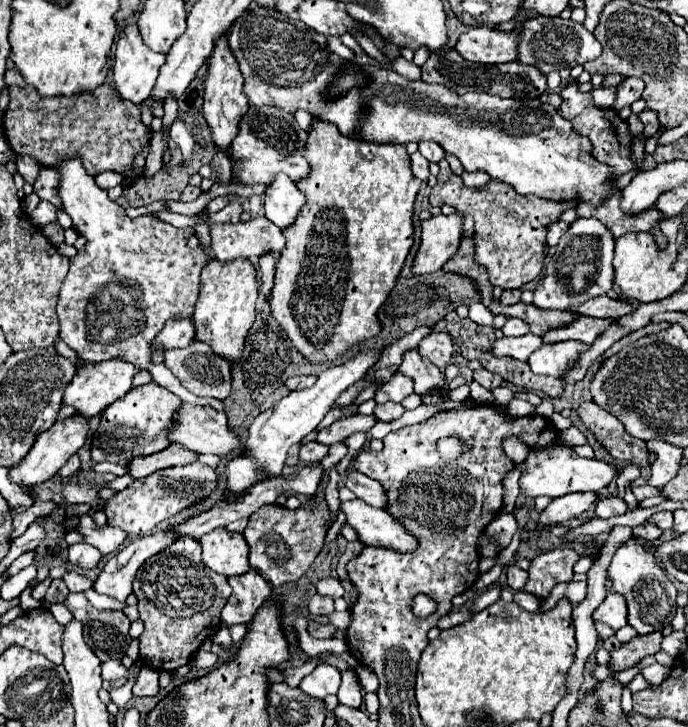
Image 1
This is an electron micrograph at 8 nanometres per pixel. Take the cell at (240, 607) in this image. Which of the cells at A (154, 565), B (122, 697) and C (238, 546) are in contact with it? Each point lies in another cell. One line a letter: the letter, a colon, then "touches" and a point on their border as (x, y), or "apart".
A: touches (226, 601)
B: apart
C: touches (239, 575)

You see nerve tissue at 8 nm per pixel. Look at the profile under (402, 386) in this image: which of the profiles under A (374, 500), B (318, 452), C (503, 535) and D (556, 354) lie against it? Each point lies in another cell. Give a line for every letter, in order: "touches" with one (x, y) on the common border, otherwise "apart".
A: apart
B: apart
C: apart
D: apart

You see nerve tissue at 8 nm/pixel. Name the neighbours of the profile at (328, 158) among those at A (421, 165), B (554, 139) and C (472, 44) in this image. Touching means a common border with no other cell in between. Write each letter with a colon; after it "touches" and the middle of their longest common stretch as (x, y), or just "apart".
A: touches (412, 171)
B: touches (354, 137)
C: apart

